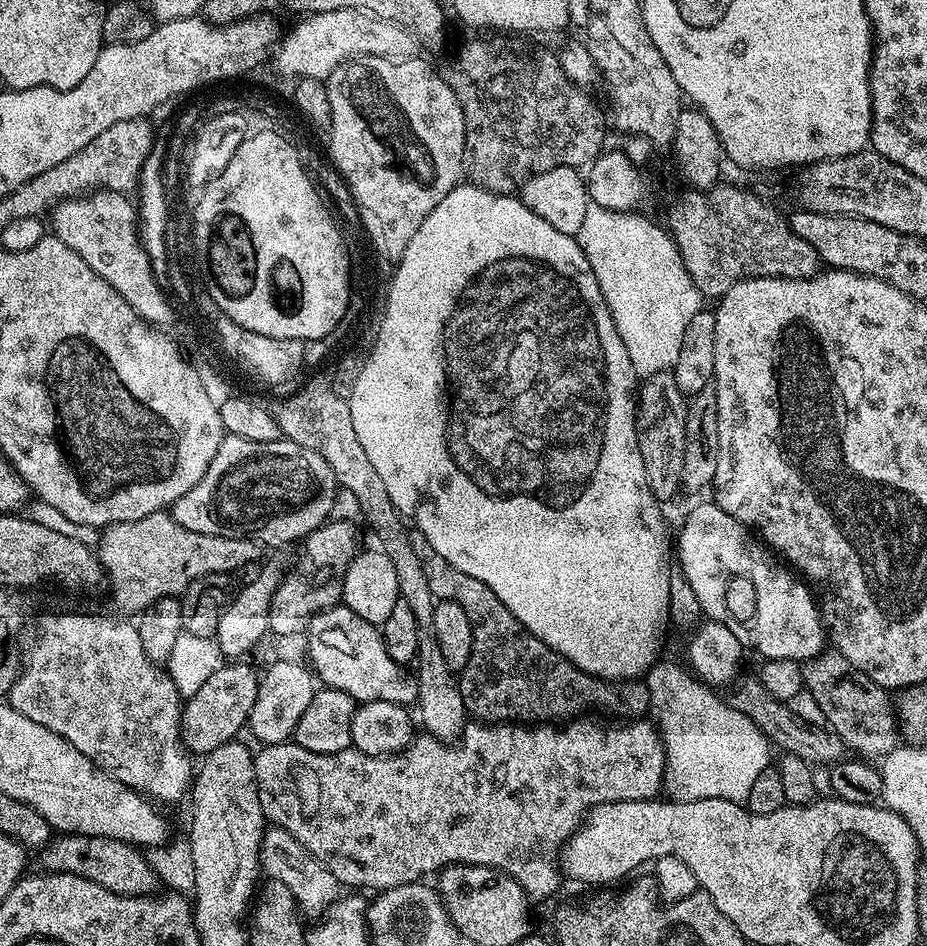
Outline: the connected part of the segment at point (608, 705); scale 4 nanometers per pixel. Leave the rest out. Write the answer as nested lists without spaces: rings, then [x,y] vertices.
[[[419,534],[412,536],[412,545],[424,563],[428,585],[437,601],[449,600],[462,606],[462,614],[470,618],[472,649],[470,658],[459,669],[464,711],[473,721],[485,724],[523,722],[529,726],[567,722],[583,717],[591,708],[609,712],[609,717],[620,722],[631,722],[647,717],[650,712],[650,690],[643,679],[603,680],[583,672],[574,662],[558,654],[542,642],[478,578],[462,574],[458,566],[450,566]]]

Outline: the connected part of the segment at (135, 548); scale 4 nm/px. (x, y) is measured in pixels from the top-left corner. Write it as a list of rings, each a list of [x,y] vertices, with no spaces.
[[[161,510],[146,518],[138,518],[134,522],[110,524],[99,533],[100,548],[98,555],[104,570],[107,583],[112,583],[112,600],[124,612],[139,614],[167,596],[179,597],[188,588],[190,582],[202,578],[206,574],[233,574],[238,566],[246,562],[259,561],[261,545],[246,536],[215,536],[214,534],[194,534],[186,530],[167,511]]]

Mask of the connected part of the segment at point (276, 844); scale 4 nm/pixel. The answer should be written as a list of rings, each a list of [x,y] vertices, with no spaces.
[[[275,826],[269,827],[260,841],[260,867],[267,879],[282,882],[282,886],[290,890],[301,913],[308,915],[309,912],[315,918],[323,917],[342,892],[341,884],[322,862],[315,860],[290,833]]]

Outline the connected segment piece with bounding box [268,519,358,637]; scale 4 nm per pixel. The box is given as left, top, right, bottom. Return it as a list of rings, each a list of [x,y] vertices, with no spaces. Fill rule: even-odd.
[[[329,519],[319,524],[309,536],[304,537],[300,557],[296,565],[285,571],[280,585],[274,590],[268,615],[268,630],[274,637],[292,636],[295,632],[303,633],[308,626],[308,619],[322,610],[341,603],[344,575],[352,559],[358,555],[356,548],[356,524],[338,522]]]

